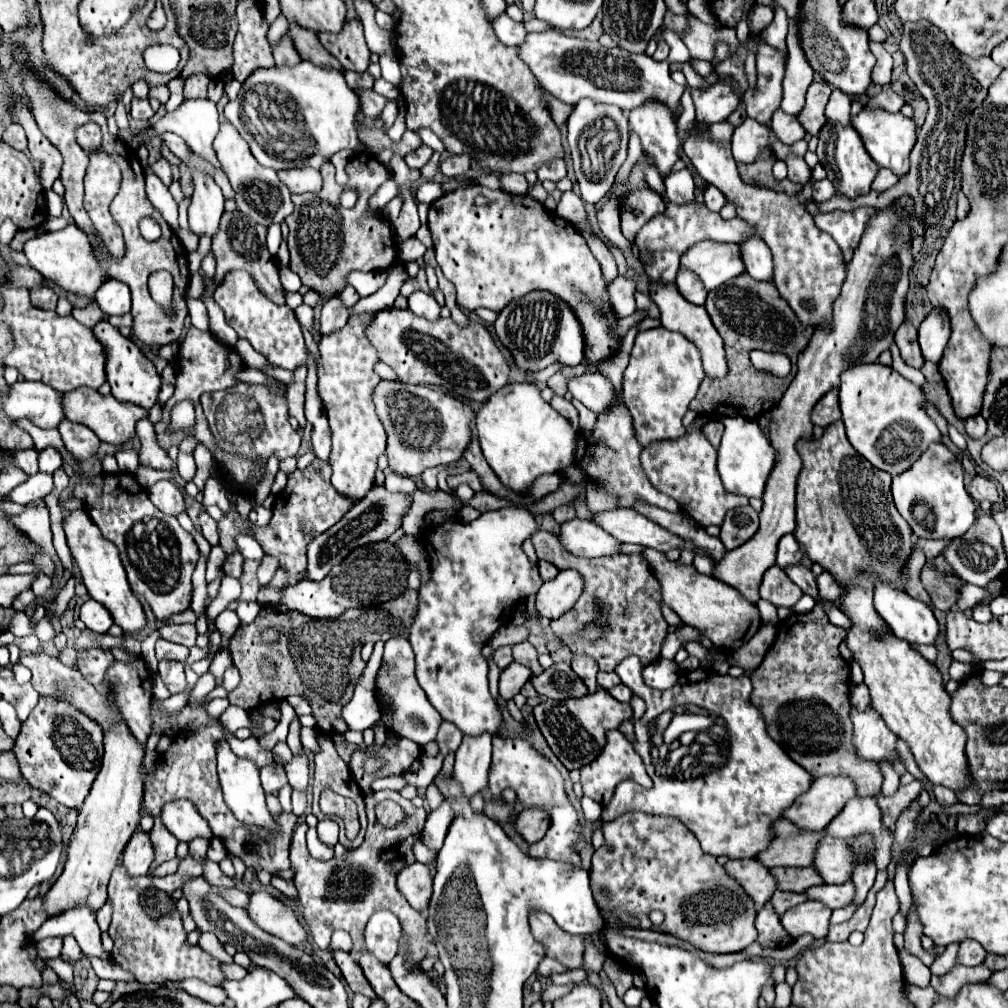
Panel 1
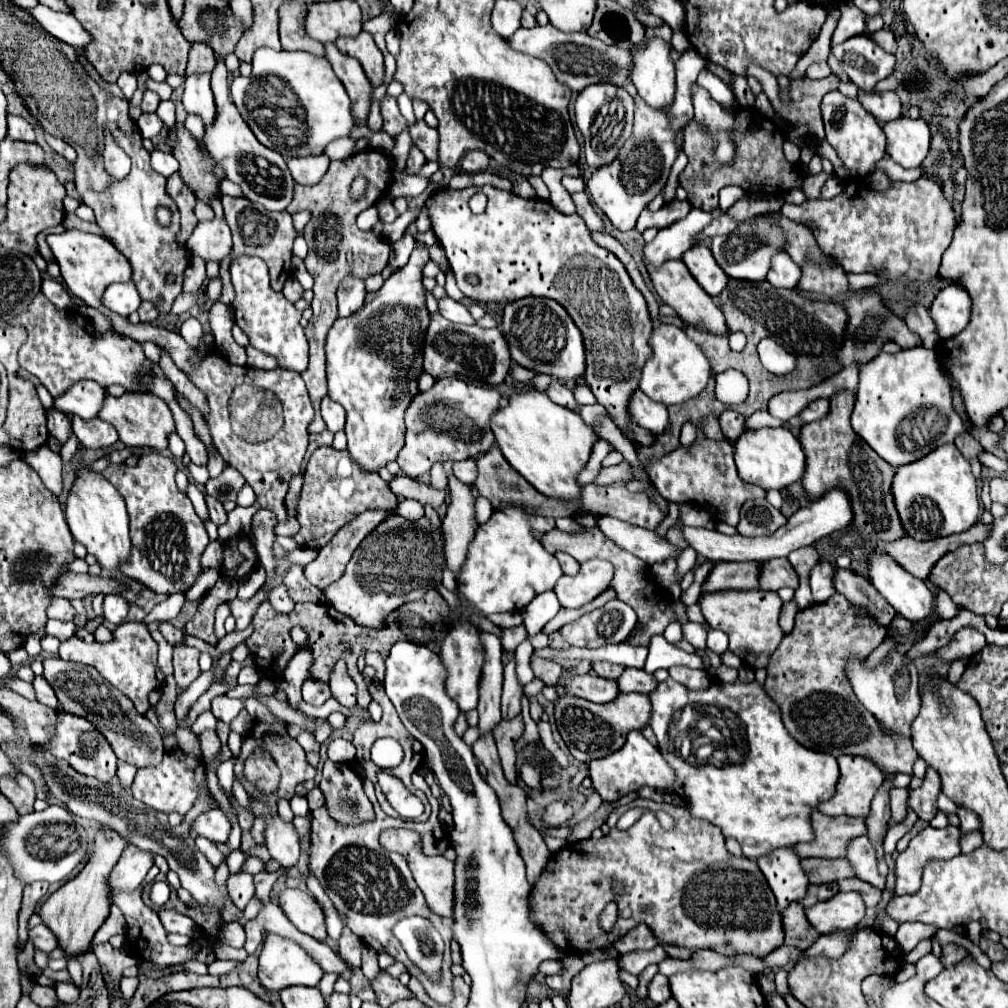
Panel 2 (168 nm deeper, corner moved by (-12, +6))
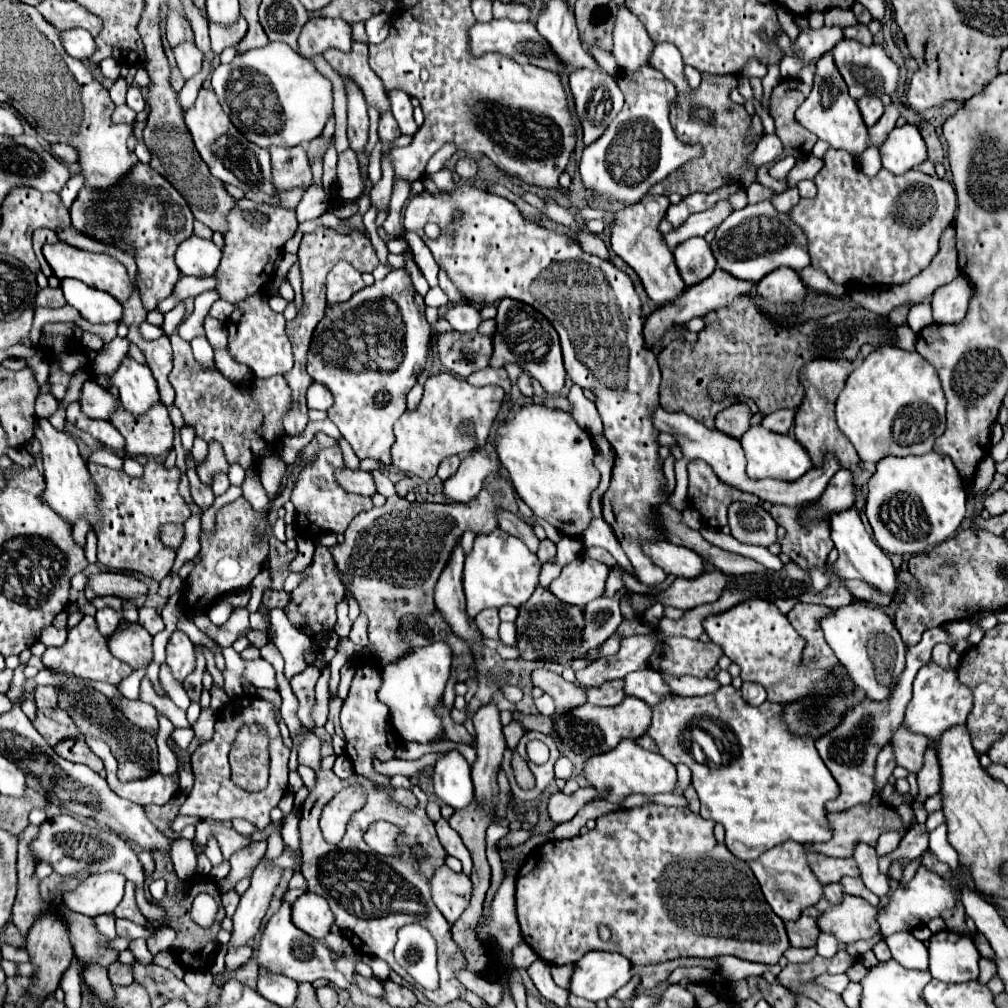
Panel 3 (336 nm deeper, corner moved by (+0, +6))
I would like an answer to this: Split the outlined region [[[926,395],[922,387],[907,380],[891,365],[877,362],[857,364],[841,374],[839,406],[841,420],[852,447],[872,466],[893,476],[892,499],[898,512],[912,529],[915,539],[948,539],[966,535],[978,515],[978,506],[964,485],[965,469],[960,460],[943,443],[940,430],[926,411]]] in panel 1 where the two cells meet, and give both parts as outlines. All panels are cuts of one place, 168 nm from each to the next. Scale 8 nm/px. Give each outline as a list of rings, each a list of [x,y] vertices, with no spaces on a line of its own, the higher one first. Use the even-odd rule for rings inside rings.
[[[877,362],[857,364],[852,368],[843,370],[841,374],[839,406],[846,436],[852,447],[872,466],[892,476],[908,470],[932,443],[938,443],[942,440],[943,436],[941,436],[940,430],[927,414],[926,400],[922,387],[907,380],[891,365],[886,366]]]
[[[940,441],[932,443],[908,470],[893,476],[892,499],[915,539],[952,541],[965,536],[972,527],[979,510],[964,485],[964,473],[959,458]]]

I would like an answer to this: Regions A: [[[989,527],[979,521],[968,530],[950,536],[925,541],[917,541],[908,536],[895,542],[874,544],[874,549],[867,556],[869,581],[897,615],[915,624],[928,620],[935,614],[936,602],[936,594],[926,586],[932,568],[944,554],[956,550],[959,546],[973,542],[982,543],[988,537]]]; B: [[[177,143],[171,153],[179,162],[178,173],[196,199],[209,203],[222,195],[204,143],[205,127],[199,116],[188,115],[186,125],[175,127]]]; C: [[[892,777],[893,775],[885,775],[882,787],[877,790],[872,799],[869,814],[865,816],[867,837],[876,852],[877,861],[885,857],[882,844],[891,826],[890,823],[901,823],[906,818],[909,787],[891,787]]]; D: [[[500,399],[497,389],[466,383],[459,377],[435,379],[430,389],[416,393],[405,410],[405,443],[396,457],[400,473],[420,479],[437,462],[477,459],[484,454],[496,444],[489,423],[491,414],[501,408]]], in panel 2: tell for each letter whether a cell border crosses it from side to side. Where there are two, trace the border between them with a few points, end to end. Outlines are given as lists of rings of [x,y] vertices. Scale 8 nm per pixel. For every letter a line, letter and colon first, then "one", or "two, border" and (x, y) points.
A: two, border (871, 553), (888, 555), (913, 576), (925, 581)
B: two, border (186, 125), (187, 131), (206, 153)
C: two, border (891, 787), (888, 790), (888, 808), (891, 821)
D: one

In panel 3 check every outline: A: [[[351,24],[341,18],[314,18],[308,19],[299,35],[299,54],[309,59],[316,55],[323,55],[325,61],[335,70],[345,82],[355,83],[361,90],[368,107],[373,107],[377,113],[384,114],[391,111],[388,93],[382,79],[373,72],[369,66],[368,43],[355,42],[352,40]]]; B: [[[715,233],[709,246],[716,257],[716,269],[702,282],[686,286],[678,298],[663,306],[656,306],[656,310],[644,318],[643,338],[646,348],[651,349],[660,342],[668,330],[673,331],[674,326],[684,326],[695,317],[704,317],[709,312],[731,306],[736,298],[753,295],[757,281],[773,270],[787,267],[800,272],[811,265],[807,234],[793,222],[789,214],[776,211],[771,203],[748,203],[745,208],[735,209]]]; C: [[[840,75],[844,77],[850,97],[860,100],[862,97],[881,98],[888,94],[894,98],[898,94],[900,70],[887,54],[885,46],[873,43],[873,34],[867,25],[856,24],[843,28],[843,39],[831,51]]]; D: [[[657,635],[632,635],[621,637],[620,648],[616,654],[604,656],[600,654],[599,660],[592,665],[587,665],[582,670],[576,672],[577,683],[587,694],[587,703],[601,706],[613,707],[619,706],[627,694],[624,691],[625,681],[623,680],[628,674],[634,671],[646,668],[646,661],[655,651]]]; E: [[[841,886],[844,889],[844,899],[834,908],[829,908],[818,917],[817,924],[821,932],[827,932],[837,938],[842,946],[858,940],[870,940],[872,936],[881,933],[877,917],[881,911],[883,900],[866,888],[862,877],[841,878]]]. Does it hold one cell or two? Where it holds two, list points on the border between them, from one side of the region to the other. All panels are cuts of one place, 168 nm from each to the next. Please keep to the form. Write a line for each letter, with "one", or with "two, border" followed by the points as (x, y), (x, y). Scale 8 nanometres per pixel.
A: two, border (353, 41), (350, 49), (346, 52), (340, 49), (328, 48), (323, 54)
B: two, border (717, 267), (729, 271), (735, 277), (756, 281)
C: two, border (843, 39), (853, 38), (867, 45), (870, 45), (872, 42)
D: two, border (622, 679), (620, 677), (611, 679), (598, 687), (585, 689)
E: two, border (845, 894), (863, 897), (873, 905), (880, 906)

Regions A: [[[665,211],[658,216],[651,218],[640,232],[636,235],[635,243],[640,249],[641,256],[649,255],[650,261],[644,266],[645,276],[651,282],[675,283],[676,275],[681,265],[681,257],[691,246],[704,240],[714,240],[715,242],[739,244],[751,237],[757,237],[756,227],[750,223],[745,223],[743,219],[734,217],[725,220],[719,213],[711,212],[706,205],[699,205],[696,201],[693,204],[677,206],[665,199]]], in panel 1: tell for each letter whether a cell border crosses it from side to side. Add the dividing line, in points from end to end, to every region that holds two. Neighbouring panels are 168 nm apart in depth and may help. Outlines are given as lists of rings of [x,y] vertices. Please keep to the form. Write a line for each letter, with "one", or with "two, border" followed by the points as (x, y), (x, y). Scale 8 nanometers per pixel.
A: one

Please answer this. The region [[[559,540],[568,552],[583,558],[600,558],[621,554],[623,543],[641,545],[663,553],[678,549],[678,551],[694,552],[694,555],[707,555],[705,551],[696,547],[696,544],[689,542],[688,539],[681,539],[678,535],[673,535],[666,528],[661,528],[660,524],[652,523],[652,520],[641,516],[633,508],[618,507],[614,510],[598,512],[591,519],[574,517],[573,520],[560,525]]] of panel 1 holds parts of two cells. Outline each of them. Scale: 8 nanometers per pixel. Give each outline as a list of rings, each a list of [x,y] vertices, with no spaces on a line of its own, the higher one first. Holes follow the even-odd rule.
[[[618,507],[614,510],[598,512],[592,519],[593,523],[601,526],[604,531],[609,532],[613,538],[617,538],[622,543],[641,545],[663,553],[678,549],[678,551],[694,552],[694,555],[707,555],[705,551],[696,547],[696,544],[673,535],[666,528],[661,528],[660,524],[652,523],[652,520],[641,516],[633,508]]]
[[[574,517],[565,524],[560,525],[560,543],[573,555],[583,558],[600,558],[621,554],[620,540],[613,538],[593,523],[593,519],[580,519]]]

